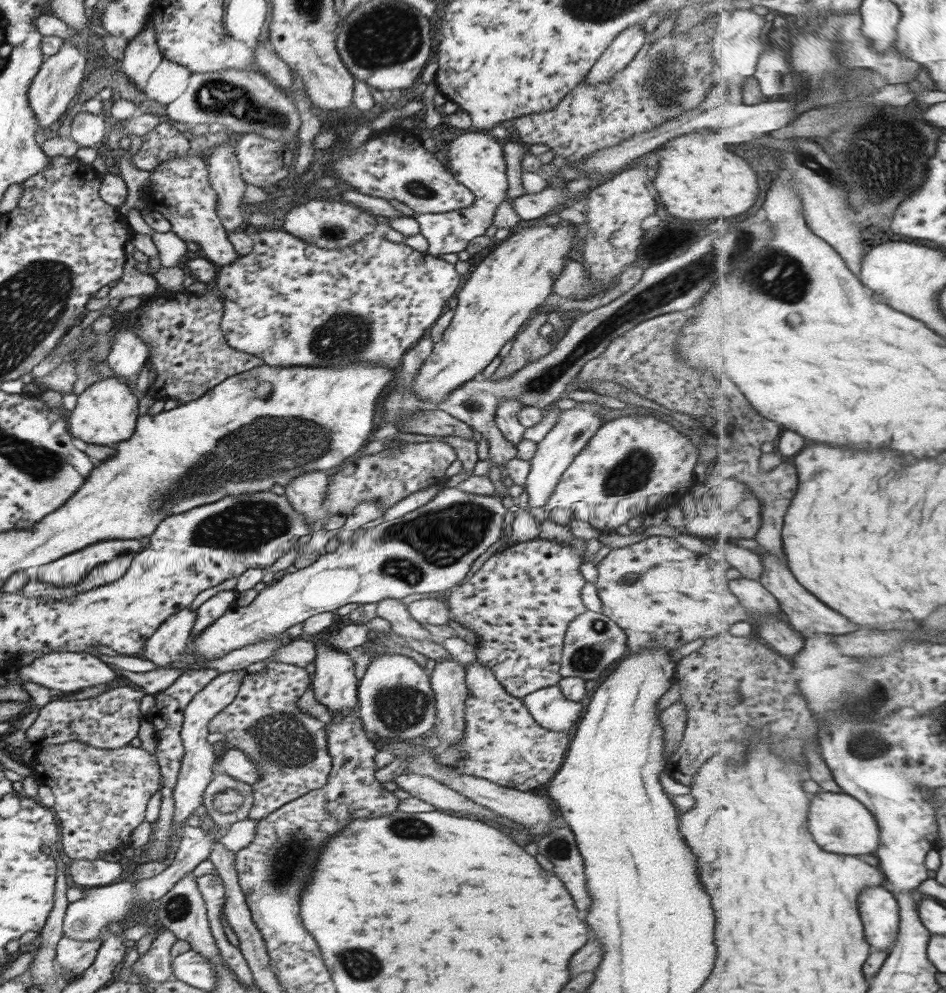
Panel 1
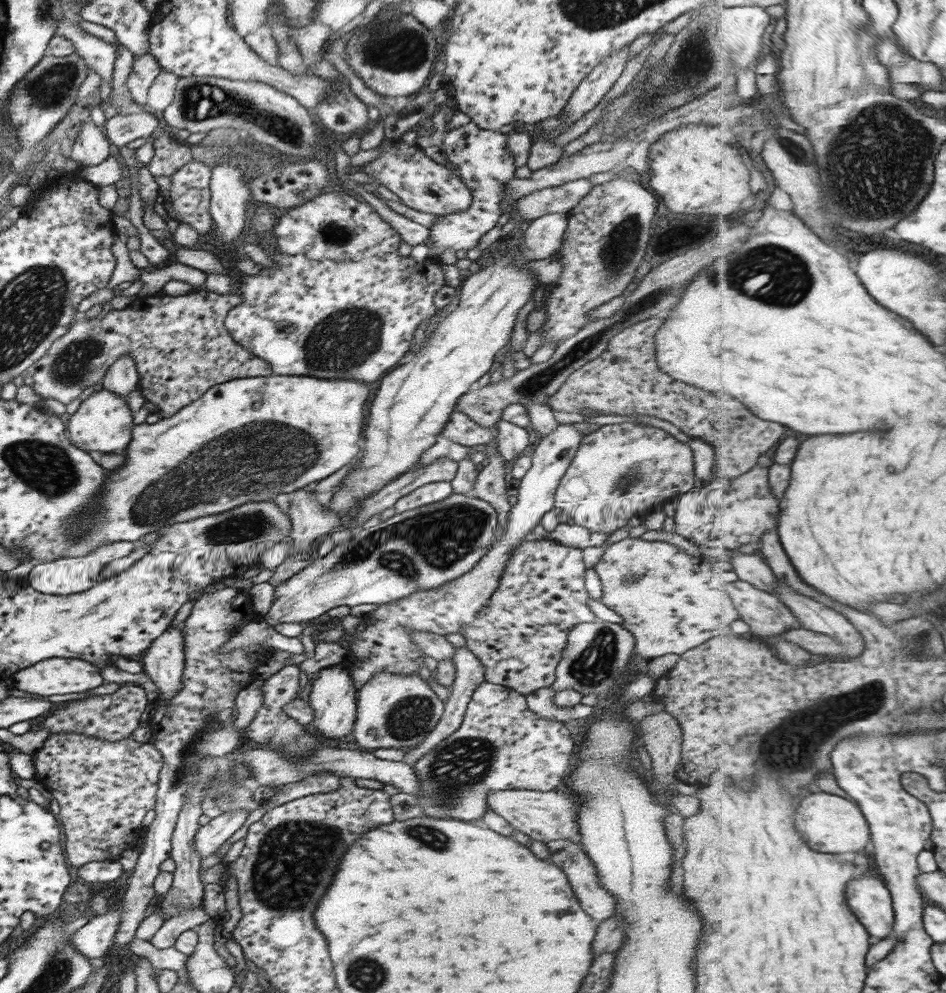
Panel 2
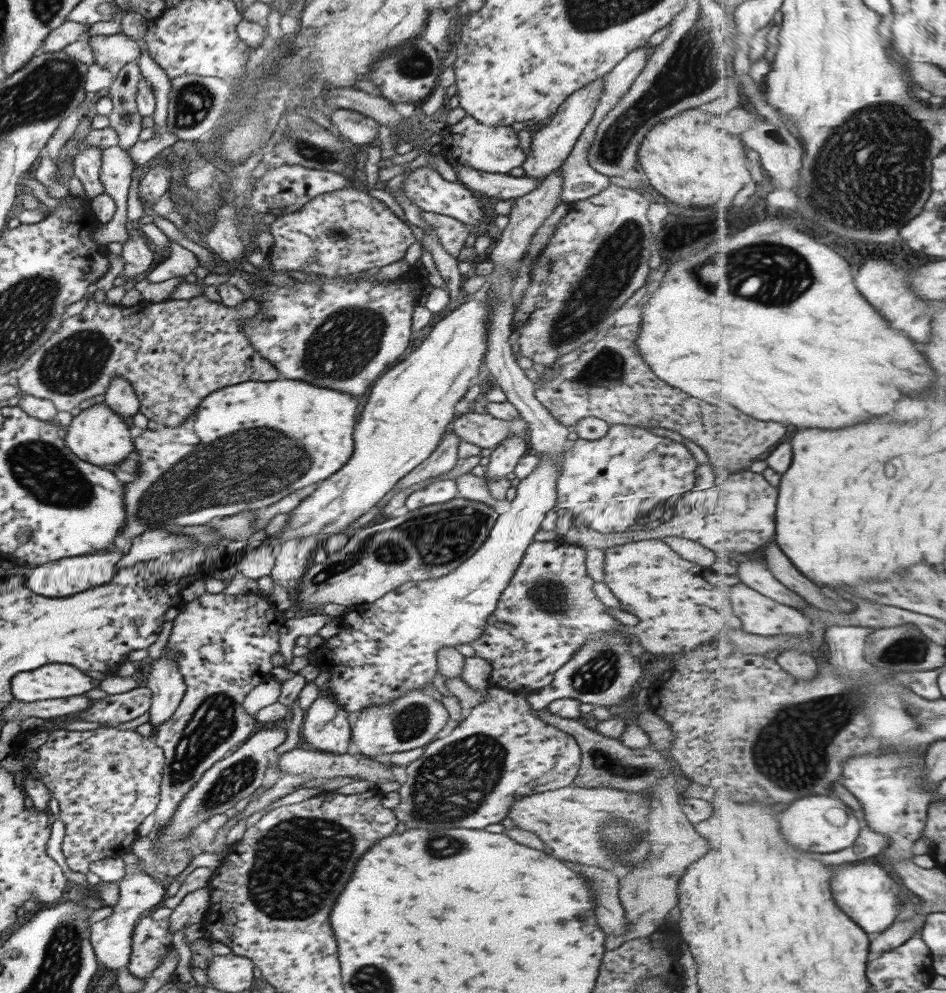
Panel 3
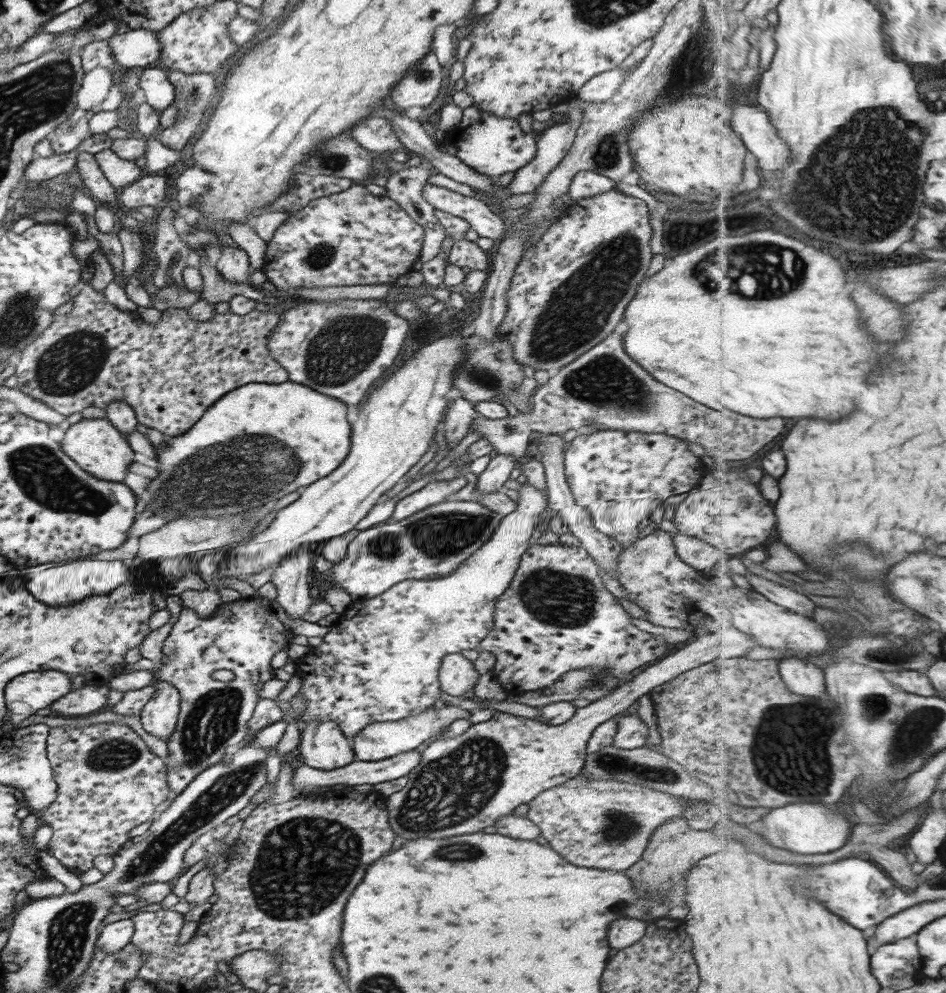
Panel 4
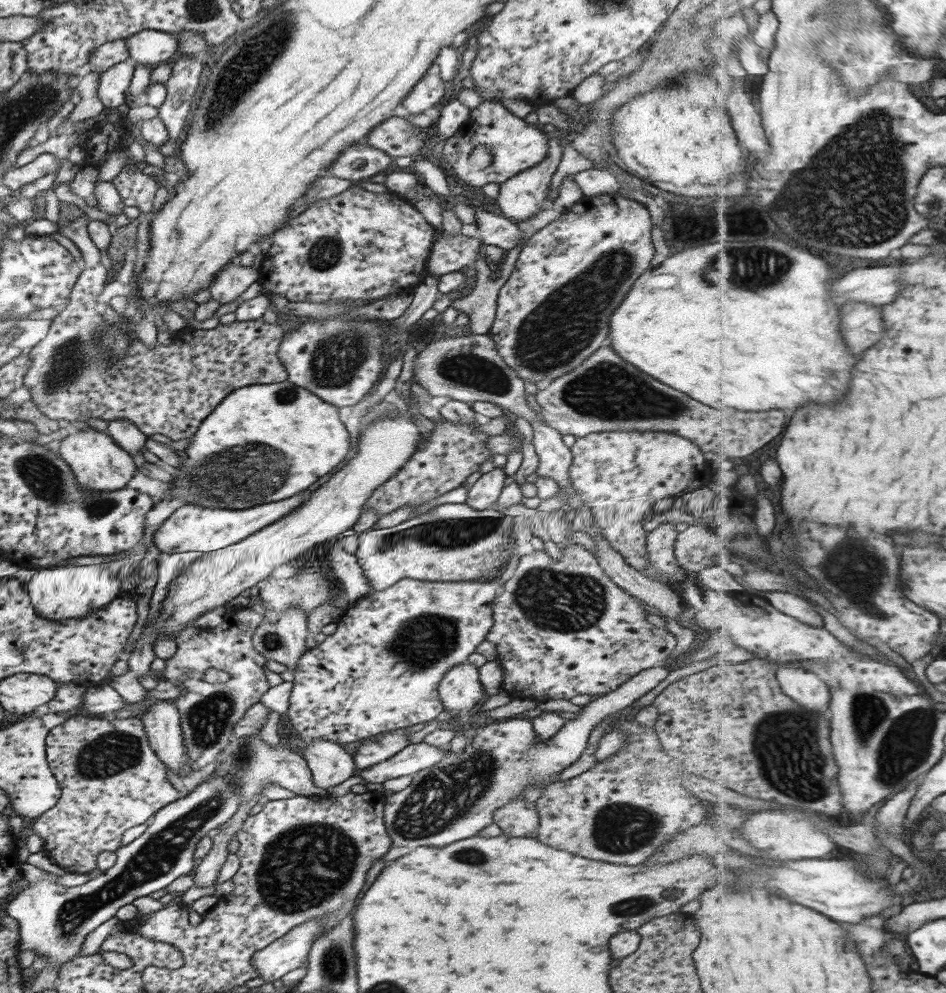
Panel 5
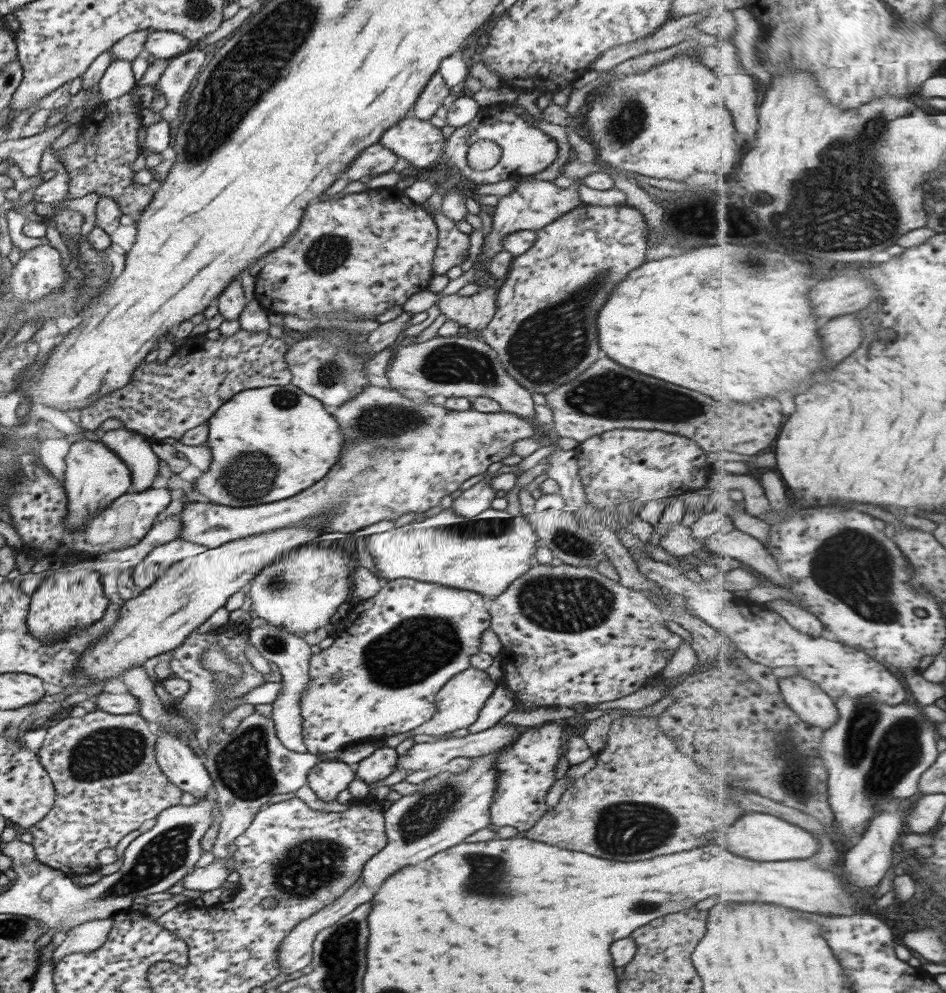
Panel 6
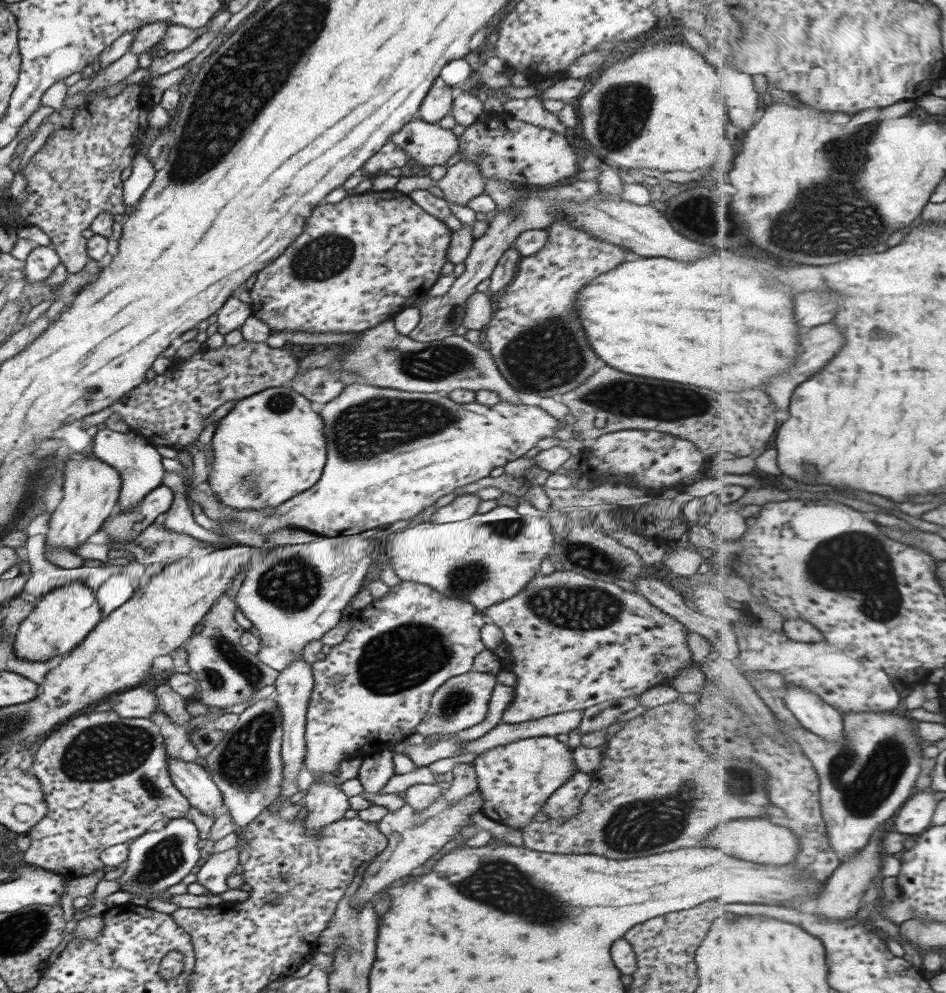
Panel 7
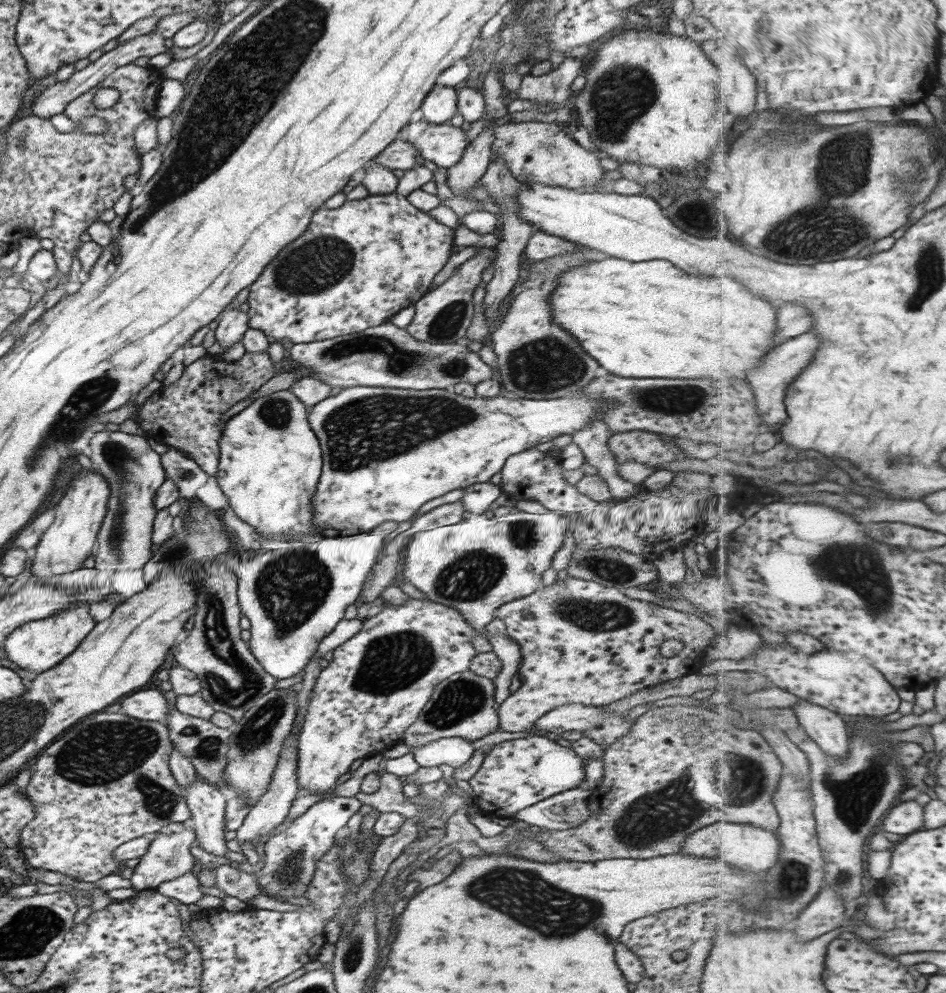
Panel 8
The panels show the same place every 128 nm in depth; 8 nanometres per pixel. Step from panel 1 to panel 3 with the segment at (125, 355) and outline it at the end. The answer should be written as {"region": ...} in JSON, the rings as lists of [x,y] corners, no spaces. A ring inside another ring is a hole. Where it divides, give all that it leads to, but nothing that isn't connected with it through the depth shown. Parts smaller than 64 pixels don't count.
{"region":[[[115,376],[102,396],[102,402],[121,418],[129,418],[137,414],[139,402],[133,393],[133,388],[127,380]]]}

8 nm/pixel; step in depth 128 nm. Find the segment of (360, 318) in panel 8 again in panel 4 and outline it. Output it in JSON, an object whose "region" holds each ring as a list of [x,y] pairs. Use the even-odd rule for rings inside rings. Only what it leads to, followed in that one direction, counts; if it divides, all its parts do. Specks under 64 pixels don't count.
{"region":[[[353,183],[349,188],[342,190],[339,193],[329,194],[329,196],[321,196],[315,200],[309,201],[301,210],[291,213],[285,222],[282,222],[273,236],[266,242],[265,262],[262,267],[262,272],[266,280],[278,291],[294,292],[296,288],[329,288],[341,286],[369,286],[373,284],[392,284],[397,278],[412,270],[412,265],[420,258],[421,242],[423,240],[423,227],[415,223],[397,202],[391,200],[387,196],[375,196],[363,184]]]}

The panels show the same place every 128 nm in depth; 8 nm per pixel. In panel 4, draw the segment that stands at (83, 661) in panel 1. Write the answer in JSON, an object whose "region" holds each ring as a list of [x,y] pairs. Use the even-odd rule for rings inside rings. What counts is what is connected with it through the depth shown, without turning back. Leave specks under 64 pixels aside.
{"region":[[[55,670],[17,675],[7,681],[3,694],[7,712],[23,720],[71,691],[72,678]]]}

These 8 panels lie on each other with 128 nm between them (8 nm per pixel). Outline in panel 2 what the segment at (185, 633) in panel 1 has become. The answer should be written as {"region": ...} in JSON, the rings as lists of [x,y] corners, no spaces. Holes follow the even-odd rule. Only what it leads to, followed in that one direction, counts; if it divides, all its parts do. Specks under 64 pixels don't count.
{"region":[[[182,624],[165,628],[153,642],[150,642],[147,653],[142,658],[143,672],[149,676],[157,688],[157,699],[169,702],[179,693],[183,685],[184,668]]]}

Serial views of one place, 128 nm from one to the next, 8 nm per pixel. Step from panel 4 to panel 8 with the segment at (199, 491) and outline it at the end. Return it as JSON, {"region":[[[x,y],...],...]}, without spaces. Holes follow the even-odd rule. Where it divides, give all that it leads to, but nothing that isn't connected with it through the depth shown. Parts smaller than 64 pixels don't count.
{"region":[[[279,390],[269,396],[261,396],[253,401],[241,412],[229,417],[223,423],[223,430],[219,436],[219,456],[215,480],[221,492],[227,498],[228,506],[235,516],[249,524],[257,534],[267,539],[293,539],[294,537],[321,536],[325,538],[317,526],[313,525],[313,507],[311,498],[315,492],[322,458],[319,442],[309,428],[307,412],[295,396],[286,390]]]}

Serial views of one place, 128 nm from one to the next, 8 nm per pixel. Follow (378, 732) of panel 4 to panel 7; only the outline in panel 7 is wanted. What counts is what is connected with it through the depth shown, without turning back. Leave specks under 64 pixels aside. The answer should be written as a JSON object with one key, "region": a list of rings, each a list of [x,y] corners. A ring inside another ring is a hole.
{"region":[[[372,751],[371,755],[362,758],[361,767],[356,776],[357,780],[361,783],[363,791],[369,793],[377,793],[381,790],[385,783],[394,776],[393,764],[392,764],[392,752],[391,751]]]}

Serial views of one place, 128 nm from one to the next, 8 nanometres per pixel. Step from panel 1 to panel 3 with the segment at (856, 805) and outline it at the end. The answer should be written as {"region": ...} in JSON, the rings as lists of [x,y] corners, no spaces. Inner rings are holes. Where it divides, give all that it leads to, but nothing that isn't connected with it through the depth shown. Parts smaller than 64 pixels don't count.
{"region":[[[809,796],[794,801],[781,810],[781,832],[791,844],[807,850],[831,854],[848,849],[860,840],[861,826],[854,810],[837,796]],[[787,808],[787,810],[785,810]]]}

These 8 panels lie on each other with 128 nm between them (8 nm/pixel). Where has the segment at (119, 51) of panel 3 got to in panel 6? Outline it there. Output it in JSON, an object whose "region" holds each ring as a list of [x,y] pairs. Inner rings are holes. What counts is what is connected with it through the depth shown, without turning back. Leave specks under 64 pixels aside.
{"region":[[[149,31],[143,42],[142,55],[153,60],[173,59],[187,50],[189,41],[185,36],[177,34],[177,31]]]}

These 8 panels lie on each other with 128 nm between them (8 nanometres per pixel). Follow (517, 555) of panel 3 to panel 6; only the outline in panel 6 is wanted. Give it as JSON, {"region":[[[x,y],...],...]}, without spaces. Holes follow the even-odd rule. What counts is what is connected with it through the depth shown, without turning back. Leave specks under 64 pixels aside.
{"region":[[[393,579],[388,580],[386,582],[383,582],[382,587],[377,591],[377,594],[375,596],[372,596],[371,598],[364,599],[362,602],[359,602],[355,605],[352,605],[349,607],[348,612],[345,614],[345,616],[340,616],[338,618],[338,621],[335,624],[335,628],[333,629],[333,642],[332,644],[325,648],[321,649],[319,653],[317,654],[311,654],[311,658],[309,658],[308,662],[308,672],[307,675],[309,675],[309,680],[307,680],[307,688],[303,690],[303,694],[301,694],[301,700],[299,700],[299,713],[301,713],[301,736],[303,738],[303,743],[305,743],[306,752],[312,755],[324,755],[327,754],[327,752],[337,752],[337,750],[343,750],[343,748],[346,748],[348,746],[351,747],[351,744],[355,744],[355,742],[361,742],[361,740],[367,740],[367,736],[371,738],[375,738],[375,736],[393,736],[393,734],[399,734],[399,732],[407,732],[407,730],[413,730],[416,726],[419,726],[419,724],[423,724],[424,722],[427,722],[429,720],[429,717],[433,716],[433,713],[435,713],[435,702],[433,702],[433,699],[435,699],[436,692],[451,678],[452,676],[455,676],[455,674],[459,674],[461,670],[465,670],[465,668],[470,666],[470,657],[473,656],[473,654],[477,654],[479,652],[479,642],[480,642],[480,636],[481,633],[489,628],[490,622],[489,622],[489,612],[488,612],[488,599],[485,598],[485,596],[481,596],[481,594],[477,594],[477,592],[471,592],[469,590],[459,590],[455,588],[449,588],[444,587],[441,585],[436,585],[429,582],[419,582],[416,580],[410,580],[410,579]]]}

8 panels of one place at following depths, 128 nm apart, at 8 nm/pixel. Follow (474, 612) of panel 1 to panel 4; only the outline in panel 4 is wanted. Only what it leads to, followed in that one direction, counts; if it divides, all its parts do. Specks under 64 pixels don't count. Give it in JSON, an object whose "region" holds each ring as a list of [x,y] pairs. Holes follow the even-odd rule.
{"region":[[[537,543],[525,549],[511,582],[495,601],[491,630],[475,648],[478,653],[493,655],[495,679],[507,694],[543,690],[569,670],[581,668],[601,670],[613,678],[626,679],[631,670],[669,654],[670,644],[663,638],[633,625],[631,616],[605,589],[597,570],[594,560],[580,546],[542,546]]]}

